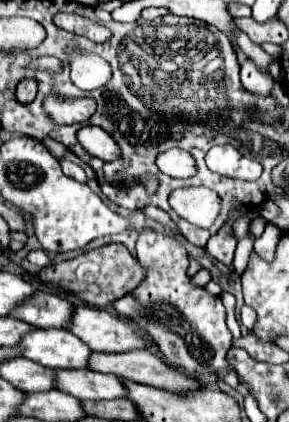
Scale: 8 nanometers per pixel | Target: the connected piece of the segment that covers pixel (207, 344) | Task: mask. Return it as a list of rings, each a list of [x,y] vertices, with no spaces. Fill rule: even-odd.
[[[145,227],[137,237],[137,251],[139,261],[147,267],[147,275],[133,293],[113,301],[115,311],[121,317],[135,321],[153,339],[167,365],[181,369],[191,377],[231,371],[227,351],[233,345],[233,337],[225,323],[225,307],[219,297],[195,285],[187,275],[189,253],[183,243],[175,235]]]

